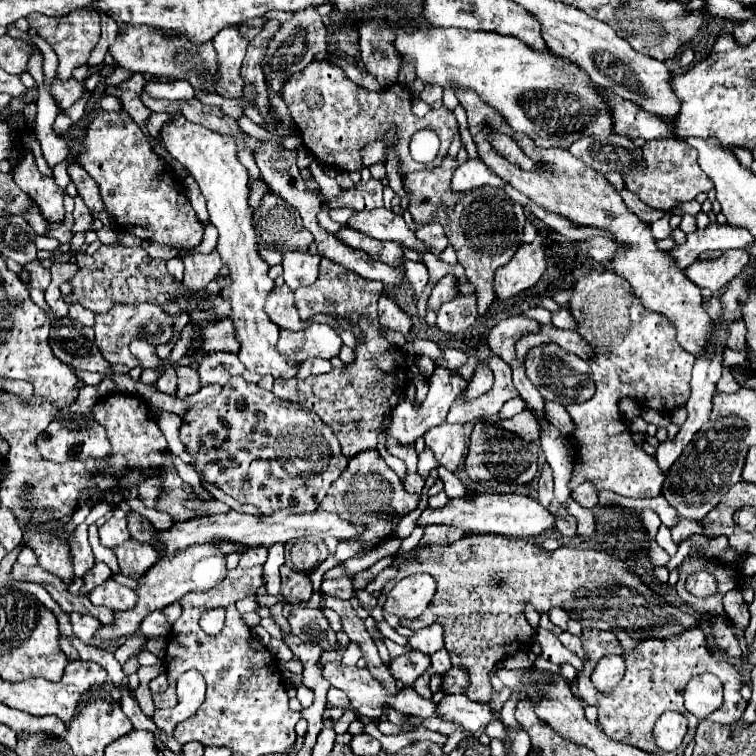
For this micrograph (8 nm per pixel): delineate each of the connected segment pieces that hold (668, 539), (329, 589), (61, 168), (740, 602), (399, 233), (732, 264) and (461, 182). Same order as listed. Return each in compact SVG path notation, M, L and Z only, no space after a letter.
M667 526L659 527L655 540L670 556L676 554L678 545L673 542L670 529Z
M350 578L324 580L324 582L322 582L322 594L334 596L334 598L342 598L342 600L348 600L348 598L352 598L352 594L354 594L352 580L350 580Z
M64 161L60 165L59 163L53 169L53 177L56 184L66 192L66 187L70 183L70 177L67 173L69 161Z
M730 590L724 596L724 612L728 614L728 618L740 626L746 628L750 622L750 612L748 612L748 604L744 602L742 590Z
M376 208L376 210L362 210L356 212L350 220L348 220L350 228L356 228L372 238L378 240L394 240L400 242L402 246L416 250L418 254L428 254L430 248L426 242L422 242L420 238L416 238L416 234L408 228L408 224L404 222L404 218L400 214L394 214L386 208Z
M728 250L718 260L696 260L686 268L686 276L692 278L696 286L716 292L724 288L748 262L750 254L746 250Z
M468 160L466 164L462 164L452 178L450 188L454 188L456 192L466 192L478 186L504 186L504 180L498 178L492 170L488 170L488 166L482 160Z

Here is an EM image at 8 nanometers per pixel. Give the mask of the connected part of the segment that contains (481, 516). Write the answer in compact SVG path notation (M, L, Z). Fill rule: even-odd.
M502 492L502 494L478 494L476 498L454 498L448 506L440 510L426 508L418 520L418 524L452 524L472 534L502 534L502 536L536 536L556 524L556 514L540 504L538 498L518 492Z

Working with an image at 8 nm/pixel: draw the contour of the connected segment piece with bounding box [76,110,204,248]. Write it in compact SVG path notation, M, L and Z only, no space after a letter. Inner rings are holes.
M98 112L92 116L88 124L88 134L82 136L82 142L76 144L78 156L76 160L82 164L82 168L88 170L88 174L98 182L100 194L106 204L106 212L116 218L120 226L124 226L128 232L142 240L154 240L158 244L166 244L172 248L194 248L202 240L204 226L198 222L194 208L190 206L184 190L178 190L172 184L170 166L158 158L152 152L152 146L148 138L142 134L140 126L128 116L128 112Z

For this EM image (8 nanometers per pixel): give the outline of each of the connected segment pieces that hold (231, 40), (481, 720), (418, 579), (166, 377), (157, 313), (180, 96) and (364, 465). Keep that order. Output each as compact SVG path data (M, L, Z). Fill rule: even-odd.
M228 26L214 36L214 48L220 62L216 92L226 98L236 98L242 94L240 66L246 54L246 40L238 34L236 26Z
M450 694L450 696L446 696L442 702L438 702L438 714L448 722L460 724L470 734L476 734L482 726L496 720L496 712L490 708L490 702L476 702L476 700L470 700L466 694Z
M412 574L394 584L386 596L384 612L396 614L400 620L414 620L424 612L436 594L436 584L430 574Z
M168 368L168 370L158 378L156 388L158 388L160 392L174 394L174 390L176 390L176 372L174 372L174 368Z
M148 302L146 304L118 304L118 306L112 306L112 310L108 310L106 314L96 314L96 318L94 318L94 332L96 332L98 348L100 348L102 356L110 364L124 360L122 364L126 364L128 368L134 368L140 362L128 350L130 340L132 338L142 338L142 340L150 342L152 346L164 344L172 336L172 320L170 320L168 312L164 312L156 304L148 304ZM126 350L128 350L128 358L130 358L128 362L126 362Z
M172 80L172 82L146 82L144 94L152 98L168 98L168 100L192 100L194 88L184 80Z
M366 450L366 452L358 452L356 456L352 456L348 460L346 470L342 472L342 476L338 476L338 480L334 480L330 484L328 494L324 496L324 500L320 502L318 510L326 510L326 512L336 512L340 514L340 518L346 518L350 522L374 522L374 520L382 520L382 514L390 514L390 510L402 510L402 516L406 516L410 510L414 510L418 506L420 498L418 494L408 494L402 480L398 478L398 474L384 462L384 458L380 456L378 450Z

